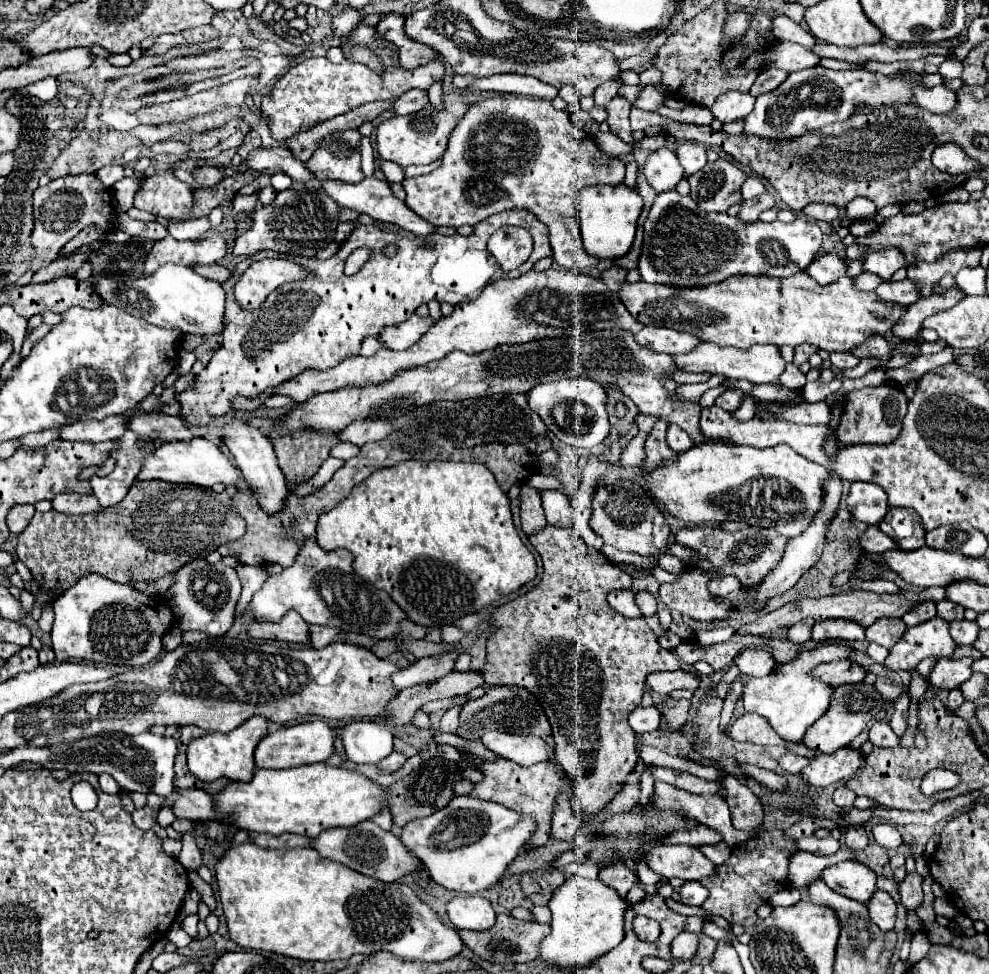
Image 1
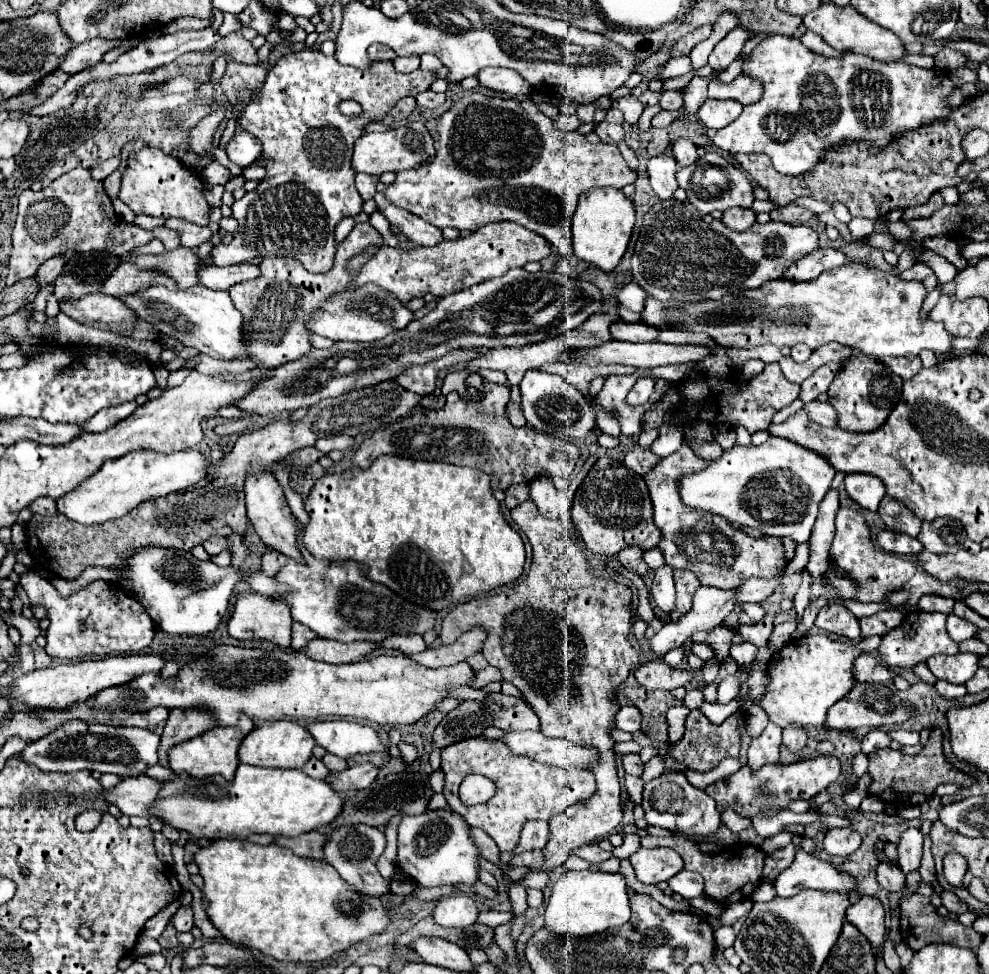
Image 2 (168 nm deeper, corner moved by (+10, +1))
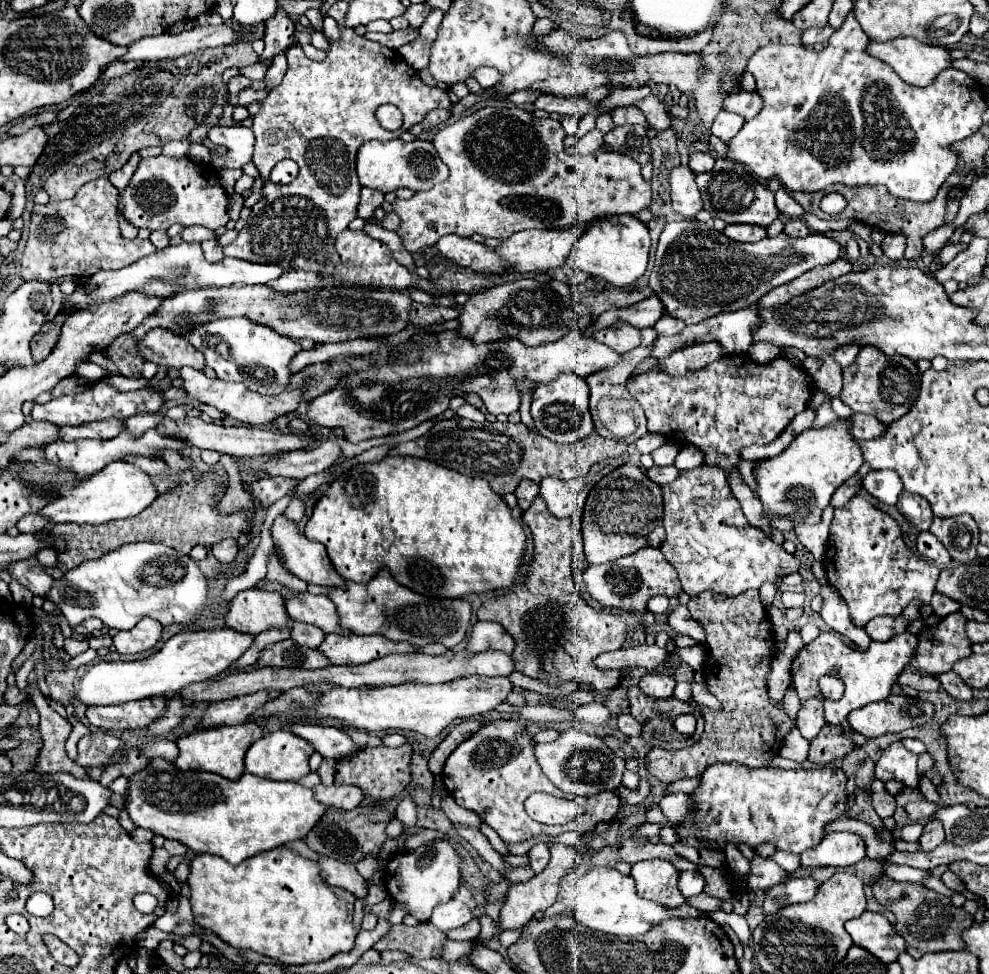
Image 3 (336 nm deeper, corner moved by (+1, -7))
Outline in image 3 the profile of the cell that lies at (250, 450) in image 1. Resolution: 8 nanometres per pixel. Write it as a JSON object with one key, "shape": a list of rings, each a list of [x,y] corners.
{"shape":[[[285,516],[273,522],[273,540],[285,558],[285,566],[307,584],[345,588],[345,578],[339,576],[327,550],[319,542],[311,542],[299,534],[297,524],[291,524]]]}

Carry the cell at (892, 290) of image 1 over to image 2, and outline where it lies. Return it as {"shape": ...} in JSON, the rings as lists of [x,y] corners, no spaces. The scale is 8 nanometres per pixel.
{"shape":[[[916,262],[910,270],[904,270],[904,272],[900,274],[900,278],[902,278],[902,280],[922,282],[928,292],[932,292],[934,286],[936,286],[936,276],[934,276],[934,272],[932,272],[926,264],[922,264],[922,262]]]}

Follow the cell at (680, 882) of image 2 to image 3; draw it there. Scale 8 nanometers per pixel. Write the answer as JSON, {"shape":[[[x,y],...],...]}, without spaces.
{"shape":[[[687,870],[679,872],[679,890],[683,896],[695,896],[701,894],[705,886],[705,878],[697,870]]]}

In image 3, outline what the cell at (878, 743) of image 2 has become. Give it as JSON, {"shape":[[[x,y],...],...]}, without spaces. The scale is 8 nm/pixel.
{"shape":[[[901,742],[891,744],[875,764],[875,778],[881,782],[909,780],[905,782],[905,786],[917,788],[917,756],[913,756]]]}

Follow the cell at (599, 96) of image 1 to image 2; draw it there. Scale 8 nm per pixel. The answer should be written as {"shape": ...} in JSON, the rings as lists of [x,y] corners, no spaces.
{"shape":[[[586,102],[586,104],[578,104],[576,108],[578,108],[578,118],[580,118],[582,122],[592,122],[592,116],[594,116],[594,112],[598,110],[596,102]]]}

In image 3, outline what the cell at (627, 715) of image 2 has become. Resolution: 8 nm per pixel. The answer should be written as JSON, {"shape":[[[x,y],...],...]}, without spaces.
{"shape":[[[619,714],[617,716],[617,728],[625,736],[639,736],[641,734],[641,726],[637,724],[637,720],[633,720],[631,714]]]}

